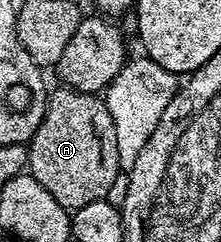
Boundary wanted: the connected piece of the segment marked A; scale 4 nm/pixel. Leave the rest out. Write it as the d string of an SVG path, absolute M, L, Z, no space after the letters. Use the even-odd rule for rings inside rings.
M59 88L46 99L46 111L42 123L31 136L26 160L28 173L41 184L62 207L68 211L84 208L84 204L103 201L106 194L114 186L114 181L120 178L116 148L116 130L113 128L112 116L105 101L98 94L81 94L79 91Z

